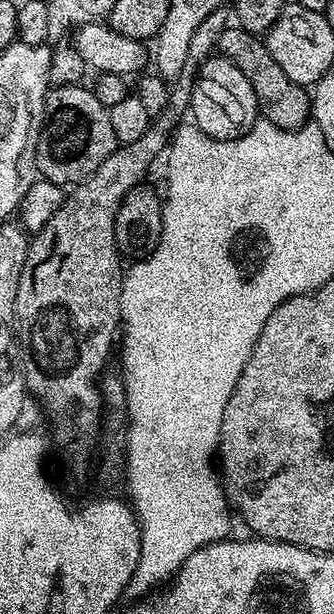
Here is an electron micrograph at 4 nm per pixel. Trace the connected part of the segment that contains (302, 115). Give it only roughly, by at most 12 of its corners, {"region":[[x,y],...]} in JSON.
{"region":[[237,26],[217,51],[252,82],[261,119],[284,130],[312,116],[312,96]]}

